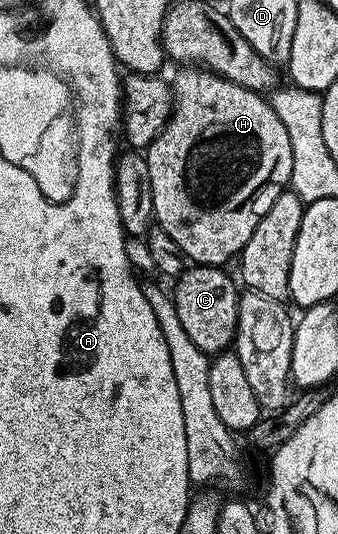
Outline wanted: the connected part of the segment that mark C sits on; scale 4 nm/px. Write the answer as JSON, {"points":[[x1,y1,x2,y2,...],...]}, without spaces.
{"points":[[191,264,174,283,173,297,181,328,185,328,189,340,209,356,230,351,235,341,240,291,235,290,235,282,227,272,218,266]]}

